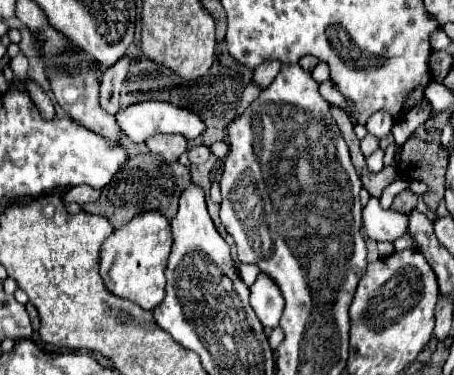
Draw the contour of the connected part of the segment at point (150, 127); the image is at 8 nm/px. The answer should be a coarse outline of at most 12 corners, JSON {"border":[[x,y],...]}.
{"border":[[159,101],[119,107],[117,123],[135,123],[135,143],[157,133],[195,139],[205,123]]}

